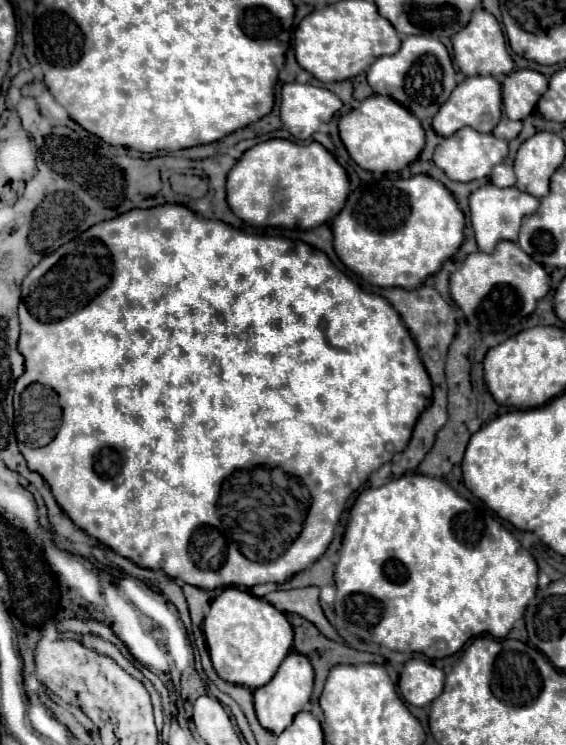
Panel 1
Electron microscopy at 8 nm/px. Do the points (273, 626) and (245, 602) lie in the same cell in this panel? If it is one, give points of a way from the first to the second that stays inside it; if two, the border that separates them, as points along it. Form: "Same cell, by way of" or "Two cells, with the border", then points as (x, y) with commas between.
Same cell, by way of (270, 632)

